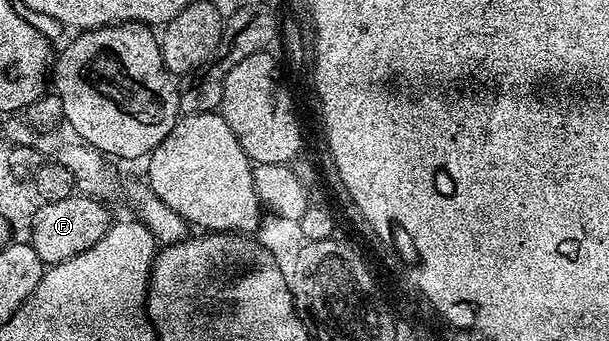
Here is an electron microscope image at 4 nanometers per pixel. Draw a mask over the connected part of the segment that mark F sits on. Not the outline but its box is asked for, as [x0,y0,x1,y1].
[27,193,111,265]

